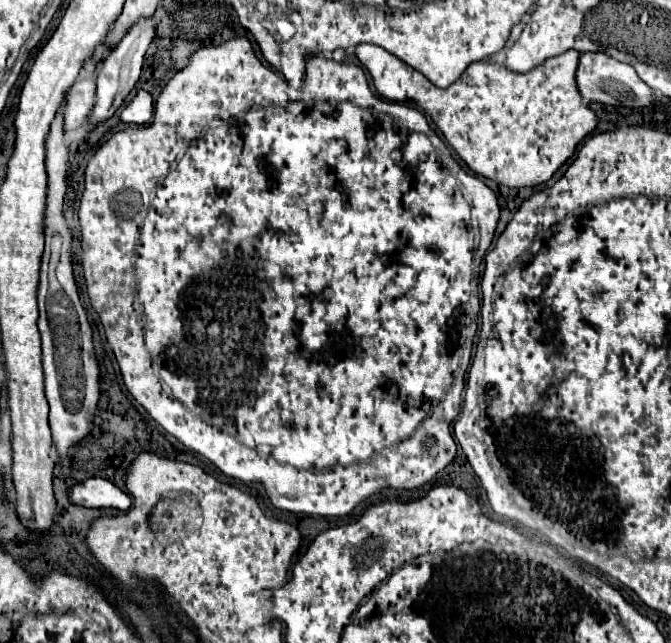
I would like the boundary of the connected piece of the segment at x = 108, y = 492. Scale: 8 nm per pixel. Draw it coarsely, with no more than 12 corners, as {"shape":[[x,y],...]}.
{"shape":[[89,478],[69,490],[73,504],[127,512],[131,506],[113,482]]}

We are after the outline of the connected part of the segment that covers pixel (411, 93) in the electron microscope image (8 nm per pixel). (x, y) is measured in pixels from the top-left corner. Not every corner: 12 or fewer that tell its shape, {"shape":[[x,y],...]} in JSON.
{"shape":[[373,44],[355,56],[415,100],[469,170],[547,182],[597,128],[567,50],[523,74],[481,60],[449,88]]}

